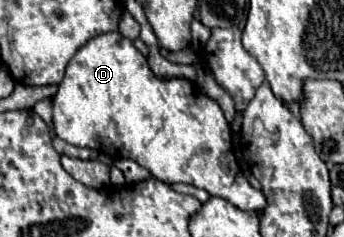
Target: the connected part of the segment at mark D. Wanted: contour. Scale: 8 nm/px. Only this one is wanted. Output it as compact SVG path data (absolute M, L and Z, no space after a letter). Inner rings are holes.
M121 33L97 35L73 55L65 79L59 83L59 91L53 97L53 125L59 139L75 147L97 149L111 159L133 159L163 183L195 185L209 195L223 197L243 211L263 211L267 205L265 195L249 185L237 165L231 129L221 107L187 79L157 79L133 41L125 39Z

